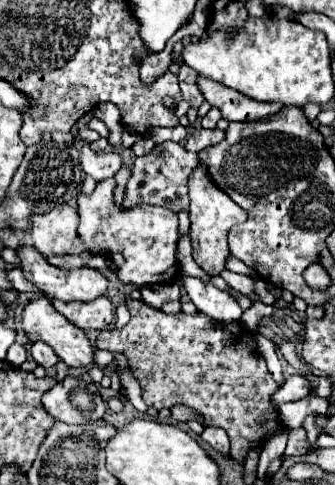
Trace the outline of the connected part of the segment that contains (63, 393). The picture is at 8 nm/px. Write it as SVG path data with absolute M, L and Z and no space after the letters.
M64 377L42 397L42 407L56 417L56 421L68 425L84 425L102 419L106 403L102 401L98 387L92 381L78 377Z

